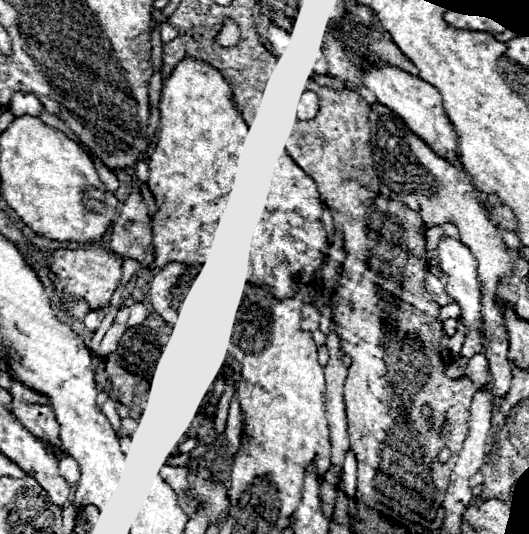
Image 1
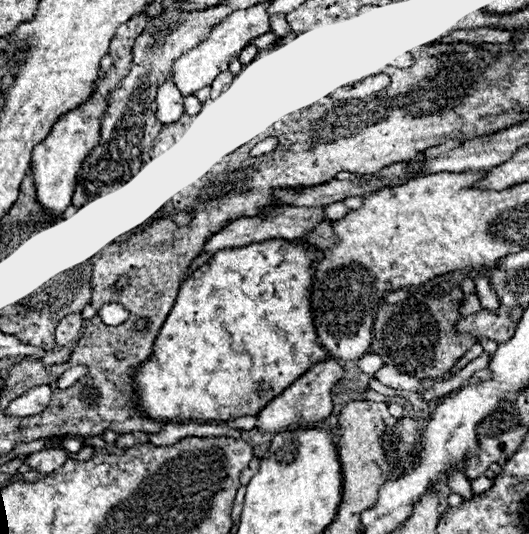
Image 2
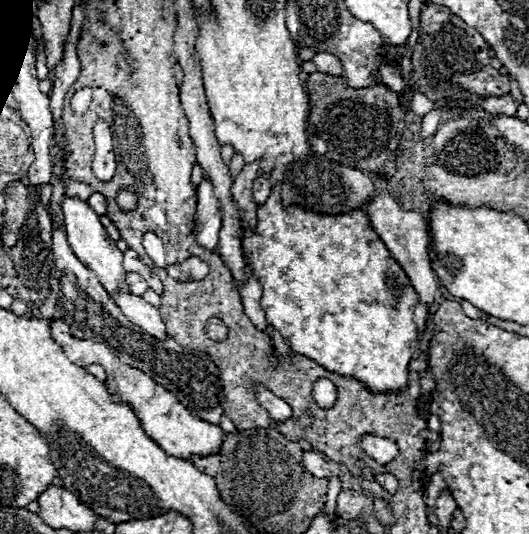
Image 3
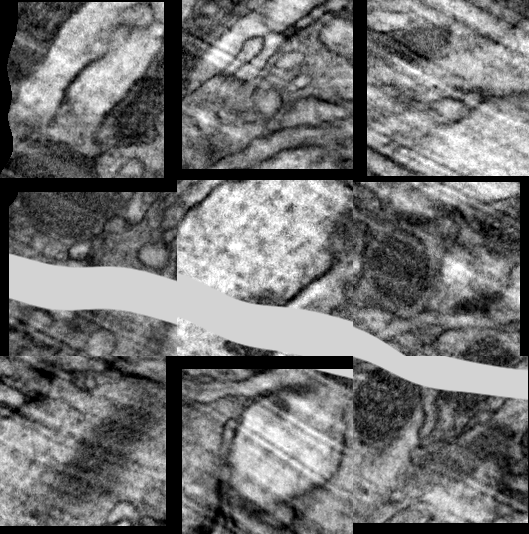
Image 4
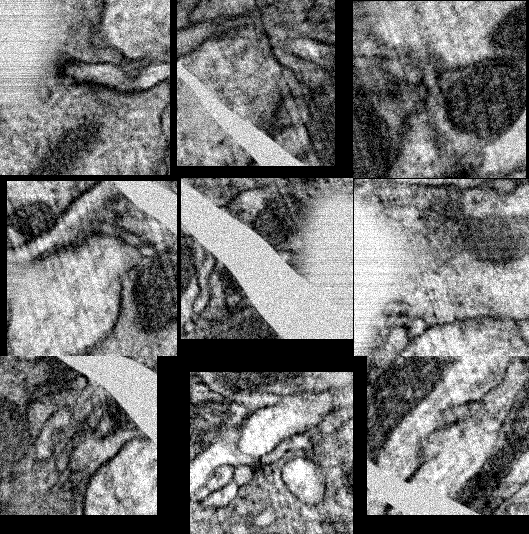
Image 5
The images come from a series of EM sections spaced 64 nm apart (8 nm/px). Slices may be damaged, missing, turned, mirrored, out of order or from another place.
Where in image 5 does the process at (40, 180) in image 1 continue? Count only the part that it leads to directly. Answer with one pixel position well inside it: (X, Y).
(66, 303)

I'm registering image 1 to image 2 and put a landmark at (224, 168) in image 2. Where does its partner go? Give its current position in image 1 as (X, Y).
(404, 256)

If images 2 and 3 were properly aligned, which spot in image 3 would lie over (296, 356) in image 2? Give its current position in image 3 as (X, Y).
(367, 241)

